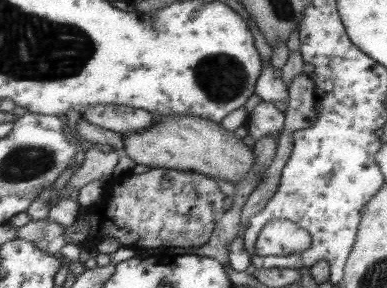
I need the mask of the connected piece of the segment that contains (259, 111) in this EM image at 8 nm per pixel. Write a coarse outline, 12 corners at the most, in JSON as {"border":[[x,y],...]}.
{"border":[[263,101],[249,112],[248,133],[258,139],[284,129],[284,112]]}

